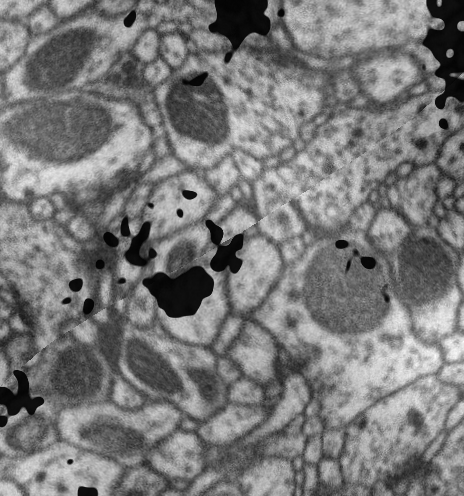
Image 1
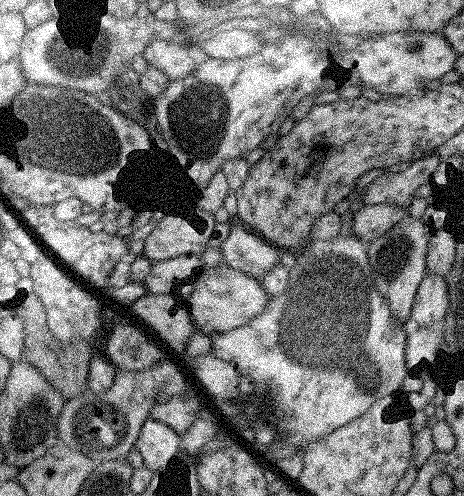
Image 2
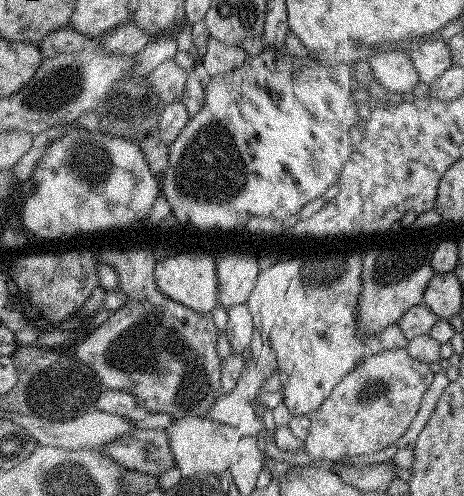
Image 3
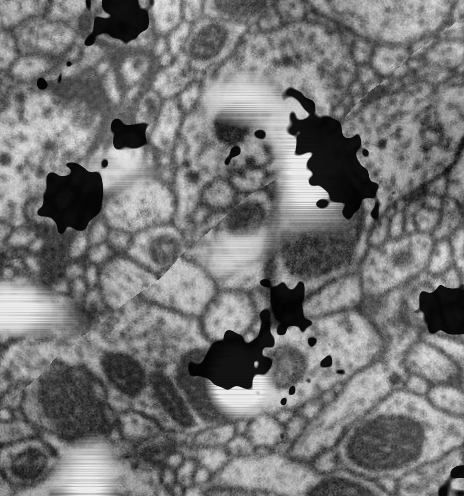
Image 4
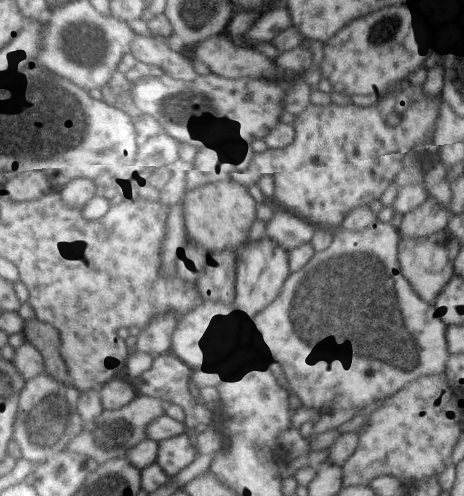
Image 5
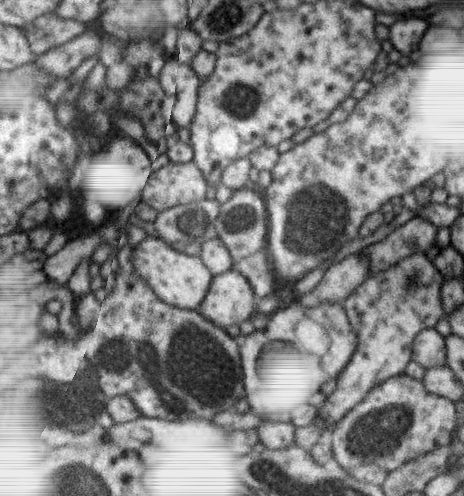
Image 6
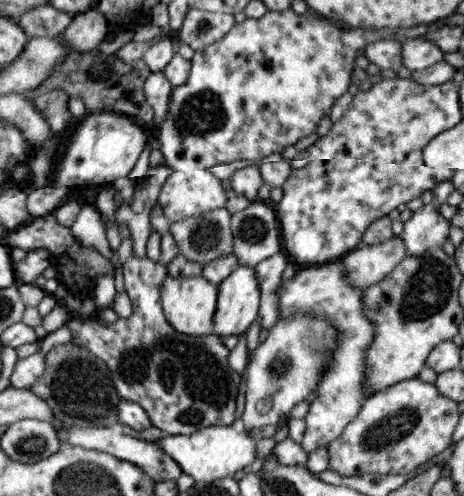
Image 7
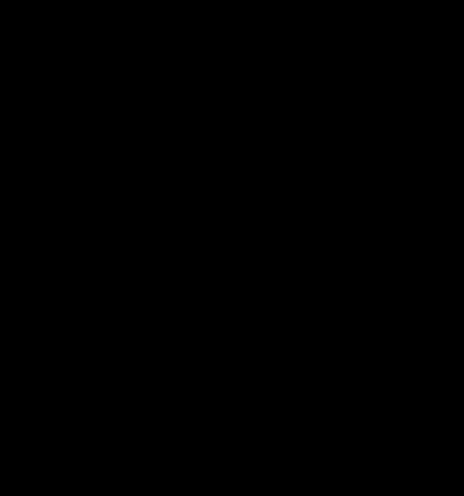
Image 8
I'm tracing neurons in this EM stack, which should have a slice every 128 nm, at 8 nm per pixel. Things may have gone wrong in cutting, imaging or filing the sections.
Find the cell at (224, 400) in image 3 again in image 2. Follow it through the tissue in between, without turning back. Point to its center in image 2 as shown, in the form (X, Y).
(179, 414)

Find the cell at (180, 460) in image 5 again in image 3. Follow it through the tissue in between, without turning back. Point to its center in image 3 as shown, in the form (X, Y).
(149, 452)

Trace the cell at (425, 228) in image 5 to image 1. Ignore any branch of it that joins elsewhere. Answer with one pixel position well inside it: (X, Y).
(389, 226)

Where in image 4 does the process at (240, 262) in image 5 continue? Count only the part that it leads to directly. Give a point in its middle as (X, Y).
(229, 317)

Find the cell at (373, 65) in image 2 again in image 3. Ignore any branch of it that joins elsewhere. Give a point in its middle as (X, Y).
(395, 71)

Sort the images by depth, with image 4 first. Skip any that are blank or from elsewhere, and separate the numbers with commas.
4, 6, 7, 3, 1, 2, 5

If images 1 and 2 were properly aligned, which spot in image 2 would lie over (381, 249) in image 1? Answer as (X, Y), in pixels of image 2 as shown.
(357, 258)

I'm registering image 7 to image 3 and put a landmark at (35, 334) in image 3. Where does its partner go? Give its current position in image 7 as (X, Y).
(68, 314)

